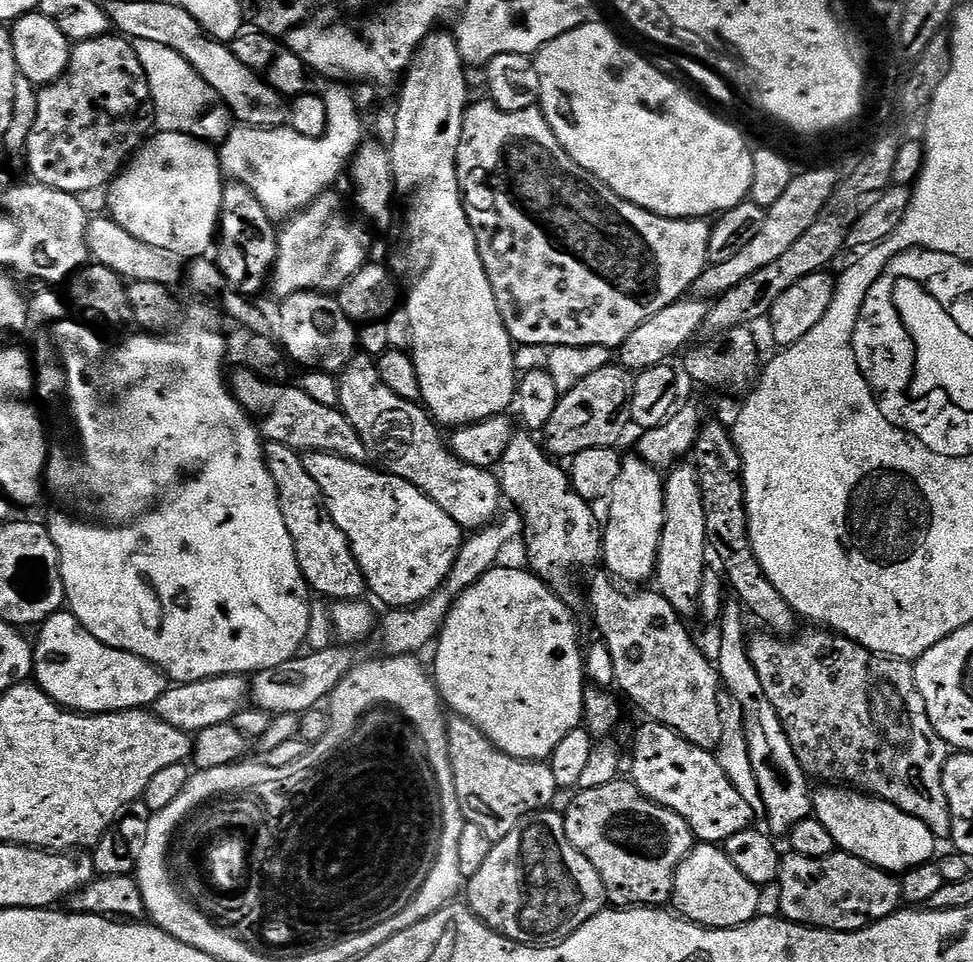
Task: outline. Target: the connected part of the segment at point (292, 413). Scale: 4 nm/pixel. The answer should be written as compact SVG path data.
M237 367L236 373L230 376L230 391L232 397L242 406L244 413L256 425L256 431L265 441L290 446L295 452L325 452L331 456L341 456L347 460L369 459L366 446L350 422L344 417L339 407L320 405L310 398L301 386L291 388L291 383L263 380L249 368Z

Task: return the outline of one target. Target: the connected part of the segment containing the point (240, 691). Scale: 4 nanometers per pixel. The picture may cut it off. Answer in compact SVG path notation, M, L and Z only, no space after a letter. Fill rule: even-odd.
M219 676L190 684L173 683L154 705L156 719L169 724L174 730L195 734L235 721L237 714L245 711L250 700L250 684L244 676Z

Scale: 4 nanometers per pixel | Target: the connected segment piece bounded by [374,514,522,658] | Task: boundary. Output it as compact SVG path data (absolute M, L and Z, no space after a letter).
M501 515L499 519L471 533L472 536L463 541L460 546L460 553L456 556L456 561L452 563L444 586L439 588L429 600L423 604L417 604L415 608L398 608L389 611L388 617L384 621L377 623L374 628L374 641L378 647L384 651L385 657L410 656L419 653L419 648L424 648L433 643L440 634L440 627L444 625L444 619L448 617L448 612L452 609L452 604L461 592L466 591L478 578L482 578L497 563L500 551L507 546L508 540L512 540L521 535L522 521L519 515Z

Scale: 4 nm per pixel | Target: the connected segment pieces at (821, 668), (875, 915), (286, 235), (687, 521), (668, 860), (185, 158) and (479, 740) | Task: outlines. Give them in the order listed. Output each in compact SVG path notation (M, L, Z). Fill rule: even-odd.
M831 630L812 631L816 632L804 632L795 638L763 634L746 648L764 696L780 720L802 770L813 781L841 784L890 802L929 826L935 825L936 816L947 817L948 799L941 776L950 748L928 720L916 689L915 667L909 661L871 652Z
M839 850L826 858L802 858L788 854L781 859L780 874L774 881L780 891L779 915L791 924L805 924L807 928L821 928L827 932L857 932L886 919L901 907L902 897L897 877L891 872L875 868L873 864Z
M327 190L295 216L283 221L276 238L276 261L272 266L270 292L273 292L276 298L292 296L296 292L339 293L340 287L370 260L368 232L363 228L365 225L355 215L353 216L344 209L344 200L336 190Z
M676 466L667 473L664 485L664 521L656 554L654 588L681 618L696 616L702 586L706 583L704 559L704 517L700 507L700 487L691 467Z
M617 778L606 785L593 789L577 791L576 797L568 804L564 812L564 836L568 844L576 852L581 852L588 859L588 864L600 875L600 884L604 887L604 896L609 905L617 909L638 908L641 906L664 906L672 895L672 881L676 867L683 862L694 847L692 832L668 808L648 800L636 789L628 778Z
M157 131L151 138L145 139L144 143L136 149L134 155L120 169L119 176L108 185L106 191L108 193L108 211L107 215L111 216L114 222L118 222L118 226L122 226L122 230L126 230L126 234L132 234L134 238L138 238L138 242L146 242L155 248L161 248L167 252L173 252L178 258L196 258L201 255L200 252L204 247L213 243L216 226L220 223L220 206L221 196L224 193L225 181L222 179L220 170L220 158L217 149L211 143L203 140L196 140L193 136L186 134L174 134L173 132Z
M452 718L448 726L448 761L453 770L458 806L465 824L473 824L491 842L506 838L510 830L527 821L531 812L544 808L558 795L547 763L510 760L496 751L467 720Z

